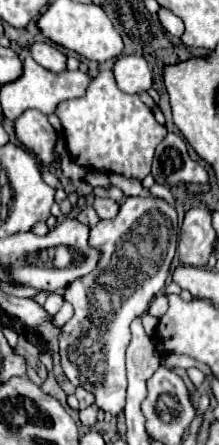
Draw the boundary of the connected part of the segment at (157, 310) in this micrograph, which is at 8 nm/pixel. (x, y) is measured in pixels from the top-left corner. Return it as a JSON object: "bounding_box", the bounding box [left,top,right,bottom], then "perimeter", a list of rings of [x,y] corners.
{"bounding_box":[148,292,168,318],"perimeter":[[[160,292],[160,294],[152,300],[148,312],[150,312],[152,316],[156,316],[156,318],[162,318],[162,316],[166,314],[166,310],[168,310],[168,296],[166,296],[164,292]]]}

